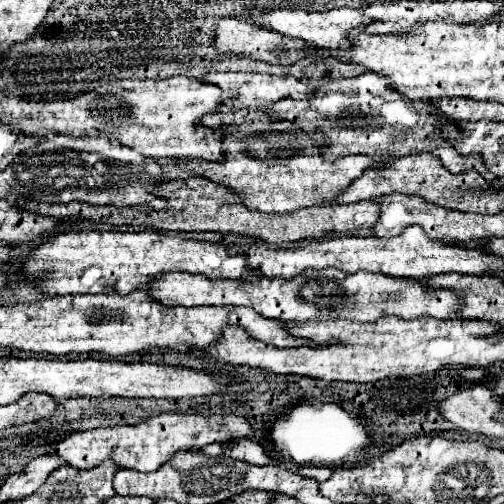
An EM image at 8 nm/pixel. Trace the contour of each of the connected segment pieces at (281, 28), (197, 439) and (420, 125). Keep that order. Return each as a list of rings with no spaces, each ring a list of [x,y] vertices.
[[[342,7],[342,9],[332,9],[326,13],[306,13],[306,11],[292,11],[292,9],[276,9],[276,11],[252,11],[252,15],[258,19],[260,25],[274,29],[282,35],[288,37],[302,37],[304,41],[310,41],[318,45],[320,49],[346,49],[350,41],[346,41],[346,33],[352,33],[354,29],[364,31],[366,25],[370,25],[370,18],[364,15],[362,9]]]
[[[160,413],[160,415],[154,415],[154,417],[148,417],[136,425],[116,425],[116,426],[102,426],[98,429],[92,429],[92,431],[77,431],[72,435],[68,435],[66,439],[58,441],[54,445],[54,453],[58,457],[62,457],[68,465],[72,467],[78,467],[78,469],[92,469],[96,467],[98,463],[106,461],[106,459],[112,459],[118,467],[126,467],[126,469],[136,469],[136,471],[156,471],[162,463],[170,461],[178,451],[200,451],[202,447],[210,445],[210,443],[220,443],[220,445],[230,445],[238,439],[248,439],[248,437],[254,437],[254,427],[248,423],[246,417],[240,417],[240,415],[210,415],[210,417],[204,417],[200,413]]]
[[[370,71],[354,79],[344,79],[318,87],[314,91],[312,101],[282,99],[270,109],[270,113],[276,119],[294,121],[306,133],[314,133],[316,129],[324,131],[328,135],[328,143],[326,149],[322,149],[322,155],[328,161],[358,153],[380,159],[380,157],[404,157],[428,151],[440,157],[442,165],[450,173],[460,173],[464,169],[470,169],[472,165],[486,181],[494,181],[496,177],[486,169],[482,157],[460,155],[450,145],[450,141],[446,141],[440,135],[442,125],[432,125],[432,111],[434,111],[432,101],[412,101],[408,97],[402,97],[396,89],[390,89],[390,85],[386,85],[386,77]]]

